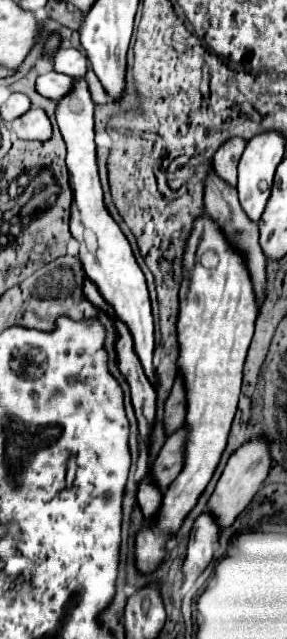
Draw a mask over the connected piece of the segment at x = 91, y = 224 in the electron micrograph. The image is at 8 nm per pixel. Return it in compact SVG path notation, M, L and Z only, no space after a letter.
M77 81L73 93L63 97L57 103L57 123L67 143L67 169L69 169L69 185L73 189L73 205L71 205L71 235L81 243L81 263L87 277L97 285L101 297L113 307L117 319L125 323L133 337L133 349L145 369L147 379L157 387L157 371L153 365L153 315L151 301L145 283L145 275L139 269L131 245L115 219L109 215L103 203L103 191L99 183L97 163L95 163L95 141L93 141L93 101L87 91L85 81Z

